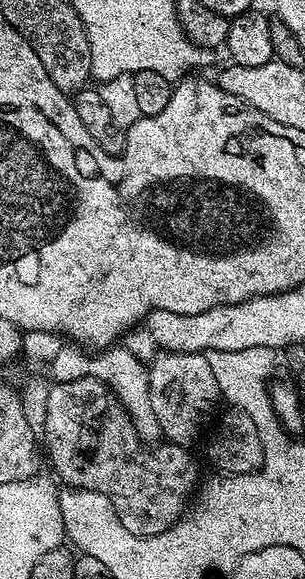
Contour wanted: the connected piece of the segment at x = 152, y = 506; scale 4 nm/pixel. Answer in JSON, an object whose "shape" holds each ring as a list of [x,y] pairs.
{"shape":[[[94,377],[74,378],[52,385],[45,404],[45,428],[41,442],[45,447],[46,461],[48,458],[55,469],[54,477],[67,488],[106,494],[115,505],[121,524],[125,524],[133,536],[148,538],[165,532],[178,518],[183,517],[201,482],[199,466],[188,447],[166,440],[148,444],[139,437],[133,420],[106,382],[99,382]]]}

